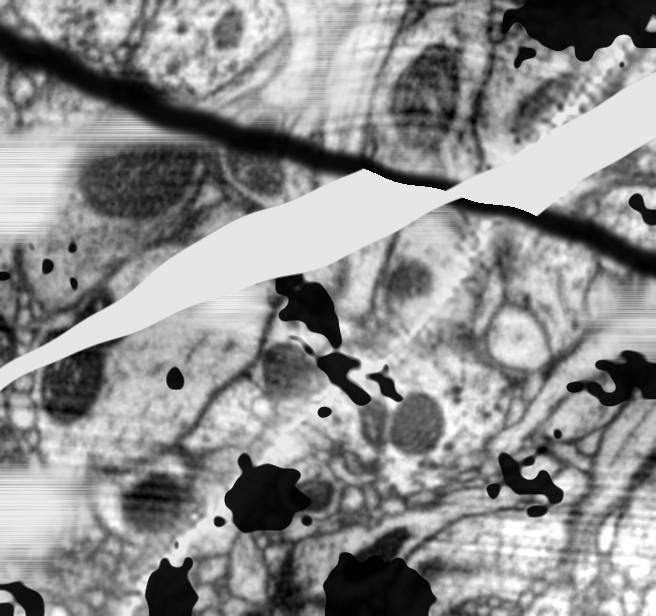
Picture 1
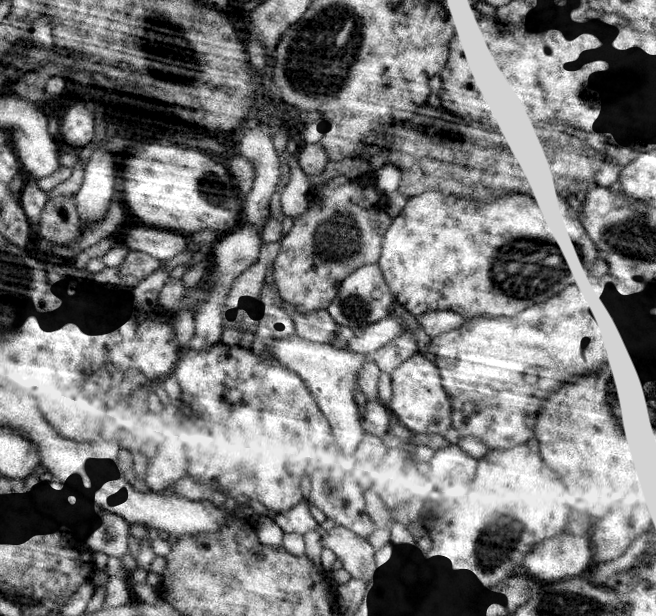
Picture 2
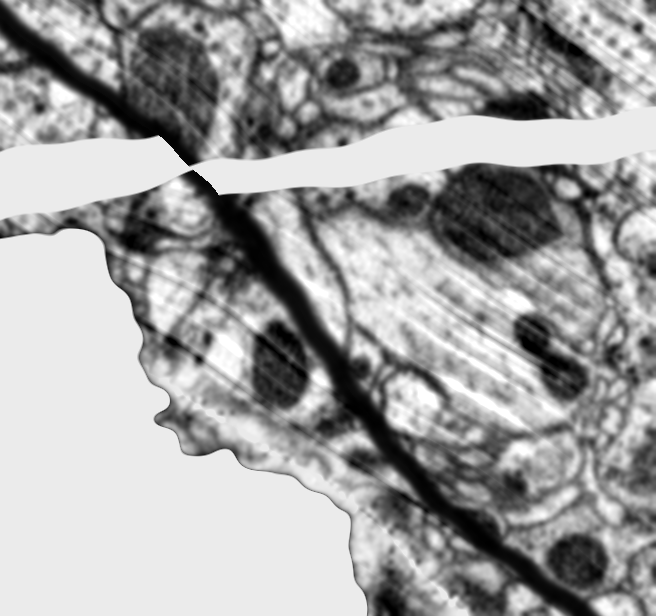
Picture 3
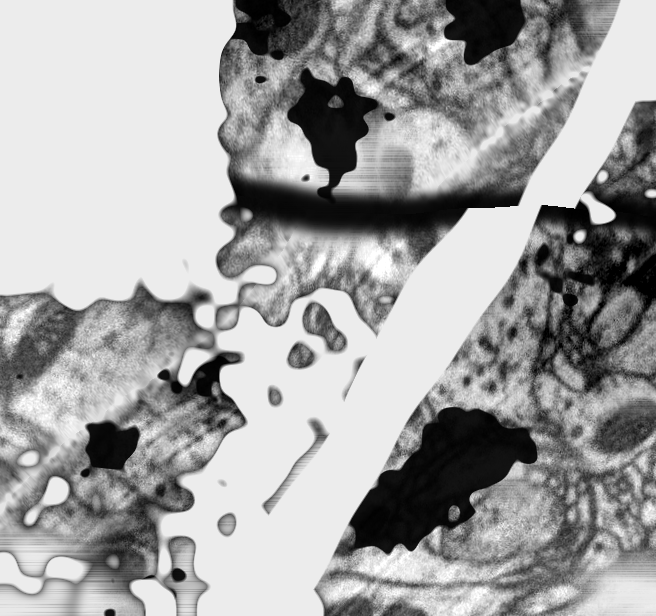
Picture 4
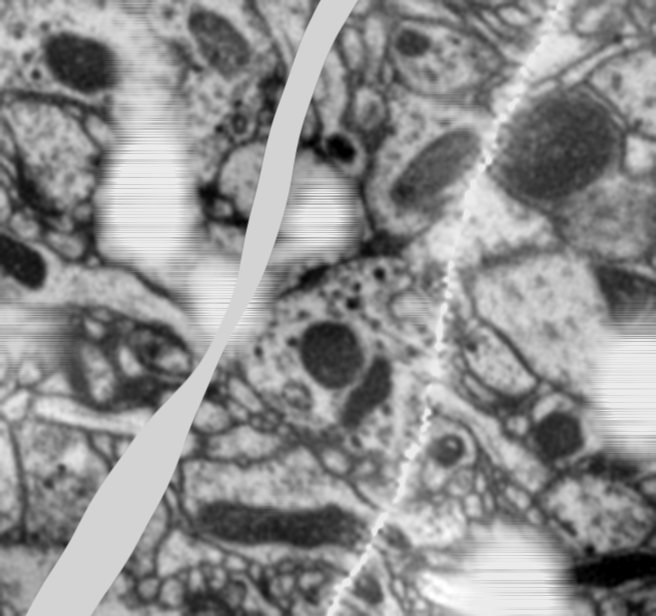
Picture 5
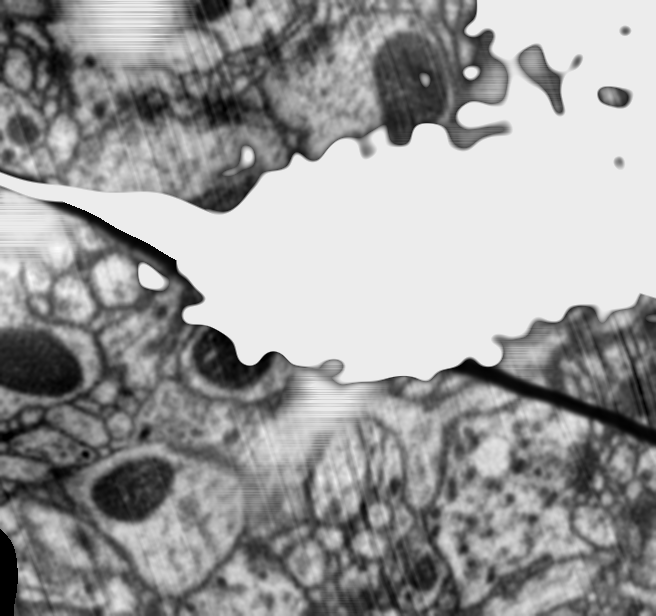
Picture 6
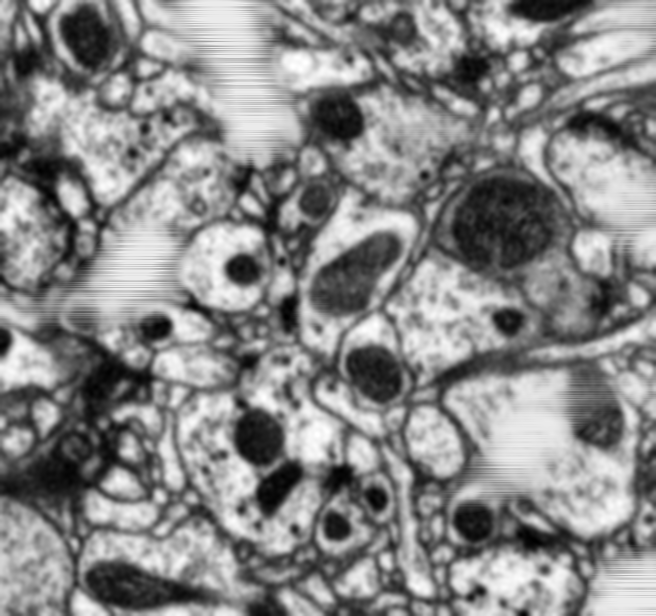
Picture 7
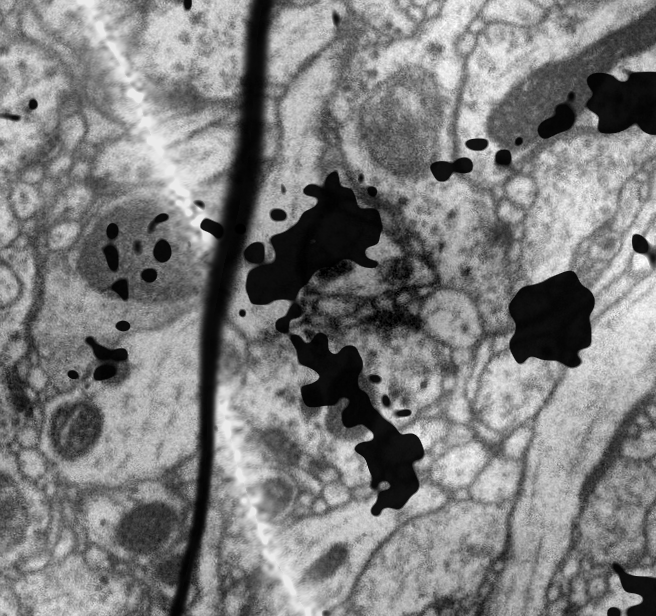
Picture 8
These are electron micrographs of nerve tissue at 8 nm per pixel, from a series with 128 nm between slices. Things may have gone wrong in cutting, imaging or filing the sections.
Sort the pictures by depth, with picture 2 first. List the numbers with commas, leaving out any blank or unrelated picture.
2, 6, 4, 7, 5, 1, 8, 3

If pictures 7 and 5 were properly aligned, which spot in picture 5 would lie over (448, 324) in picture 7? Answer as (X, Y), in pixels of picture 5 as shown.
(496, 251)

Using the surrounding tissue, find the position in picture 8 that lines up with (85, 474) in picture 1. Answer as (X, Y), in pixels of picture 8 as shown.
(96, 507)

